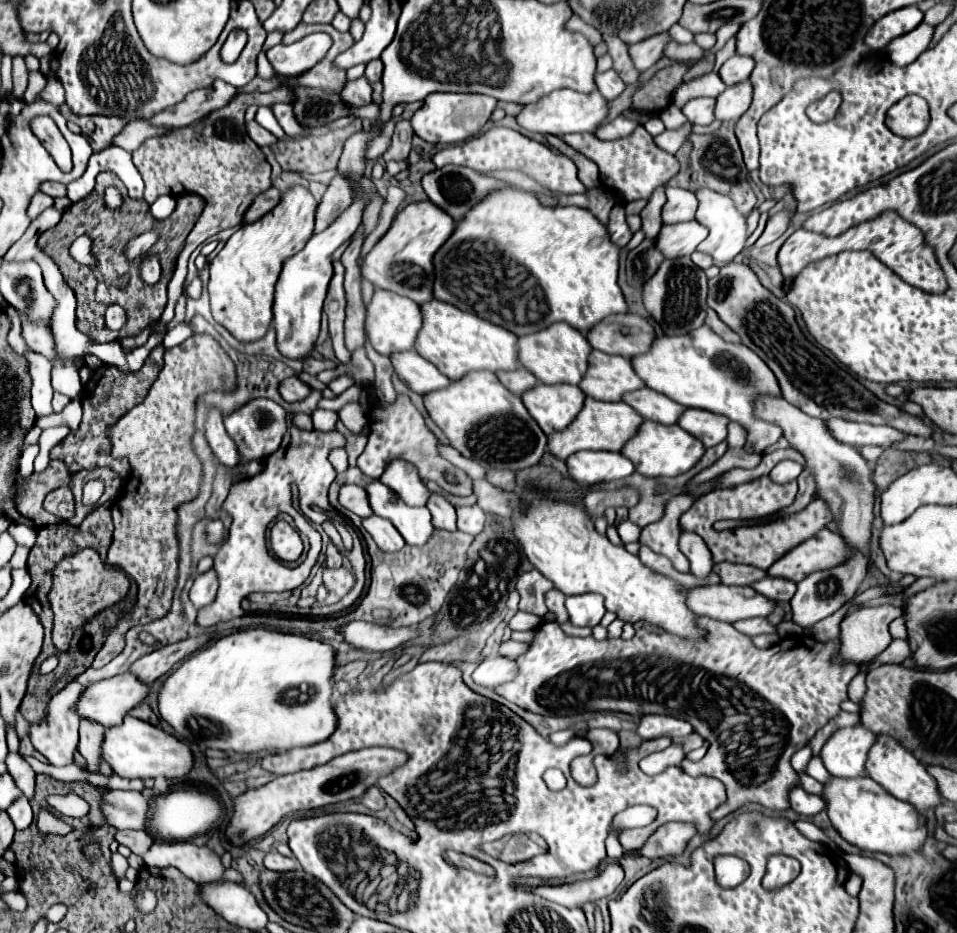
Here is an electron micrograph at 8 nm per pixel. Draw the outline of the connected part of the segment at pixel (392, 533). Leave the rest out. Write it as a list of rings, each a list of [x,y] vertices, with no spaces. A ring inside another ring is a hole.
[[[372,515],[362,521],[362,527],[370,533],[370,537],[376,541],[376,545],[382,551],[398,551],[404,547],[402,535],[396,531],[396,527],[378,515]]]

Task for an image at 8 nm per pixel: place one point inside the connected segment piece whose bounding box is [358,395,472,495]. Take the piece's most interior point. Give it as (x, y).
(397, 431)

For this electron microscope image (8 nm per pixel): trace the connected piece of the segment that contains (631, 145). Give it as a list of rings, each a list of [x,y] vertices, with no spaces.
[[[638,125],[632,135],[614,141],[600,141],[592,133],[574,133],[574,135],[564,135],[562,139],[570,147],[592,159],[600,167],[600,177],[604,185],[612,191],[620,191],[626,201],[648,199],[656,187],[666,185],[680,171],[678,159],[656,147],[652,135],[648,135],[642,125]]]

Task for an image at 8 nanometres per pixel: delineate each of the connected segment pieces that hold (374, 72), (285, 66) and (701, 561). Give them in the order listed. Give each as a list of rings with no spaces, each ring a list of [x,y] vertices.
[[[374,59],[374,61],[370,61],[370,63],[366,65],[366,73],[364,73],[364,77],[366,77],[370,83],[376,83],[376,81],[380,81],[382,71],[384,71],[382,61],[380,61],[380,59]]]
[[[312,33],[292,45],[272,47],[266,53],[266,57],[276,73],[292,77],[312,69],[312,65],[324,59],[330,47],[332,47],[332,39],[326,33]]]
[[[690,531],[680,533],[680,551],[688,557],[692,573],[696,577],[706,577],[712,573],[712,555],[706,547],[706,543]]]

